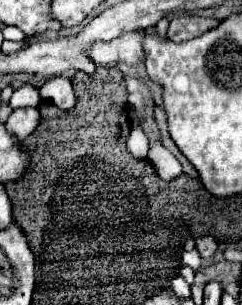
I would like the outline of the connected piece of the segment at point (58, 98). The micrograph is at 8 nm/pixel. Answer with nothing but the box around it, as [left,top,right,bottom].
[40,77,74,109]

